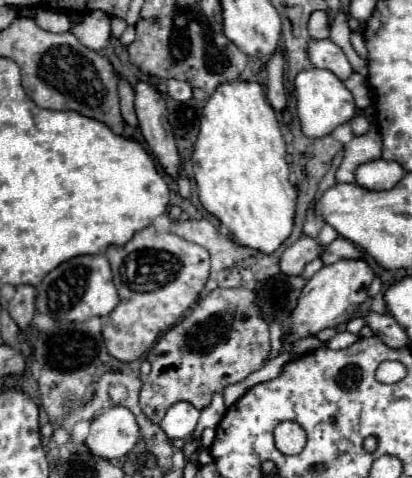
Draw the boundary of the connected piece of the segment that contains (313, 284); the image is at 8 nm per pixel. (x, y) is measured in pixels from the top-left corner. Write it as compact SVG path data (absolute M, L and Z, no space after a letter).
M351 258L351 260L339 260L335 264L323 266L303 288L297 308L291 314L291 326L289 326L289 338L297 340L301 336L313 336L315 332L323 328L333 328L337 324L345 324L353 318L357 308L365 302L367 290L373 280L373 268L367 258Z

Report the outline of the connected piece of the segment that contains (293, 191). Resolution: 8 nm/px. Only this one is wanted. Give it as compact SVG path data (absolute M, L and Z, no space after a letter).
M227 82L217 86L215 94L209 96L203 108L199 136L191 160L203 208L229 230L231 238L239 246L273 254L291 236L297 210L297 188L289 180L289 164L285 158L285 140L281 136L275 110L265 100L263 88L255 82Z

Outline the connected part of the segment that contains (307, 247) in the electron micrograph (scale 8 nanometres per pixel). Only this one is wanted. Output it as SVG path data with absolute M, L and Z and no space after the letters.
M301 236L297 242L293 242L289 248L285 248L279 266L285 274L295 276L295 274L301 274L303 268L311 260L315 260L321 252L323 252L323 246L317 242L317 238Z

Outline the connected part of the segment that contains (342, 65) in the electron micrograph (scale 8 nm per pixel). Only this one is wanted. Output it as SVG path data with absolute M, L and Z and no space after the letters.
M327 38L325 40L309 40L307 56L309 56L309 60L315 68L331 70L341 80L347 80L353 72L353 68L349 64L347 56L343 54L343 50Z

